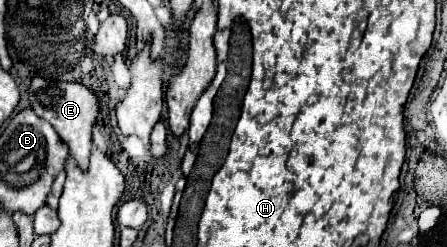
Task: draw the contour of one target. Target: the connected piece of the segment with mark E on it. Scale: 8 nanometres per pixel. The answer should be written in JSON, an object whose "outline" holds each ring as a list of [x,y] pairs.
{"outline":[[[35,76],[29,86],[29,100],[31,100],[33,112],[39,118],[47,120],[57,130],[57,134],[69,146],[71,156],[85,170],[89,164],[89,154],[91,154],[91,130],[93,130],[97,116],[99,116],[99,98],[83,84],[53,82],[53,80],[45,80],[41,76]]]}

